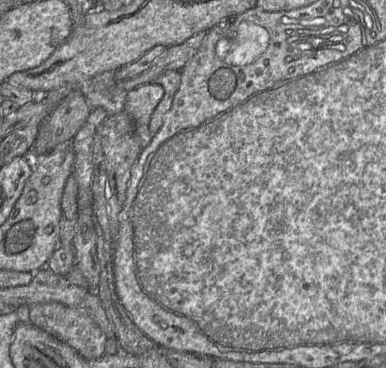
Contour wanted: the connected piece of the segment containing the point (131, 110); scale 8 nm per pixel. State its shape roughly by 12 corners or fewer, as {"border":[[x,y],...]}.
{"border":[[160,84],[128,92],[124,111],[135,123],[141,151],[152,138],[151,116],[164,95]]}

